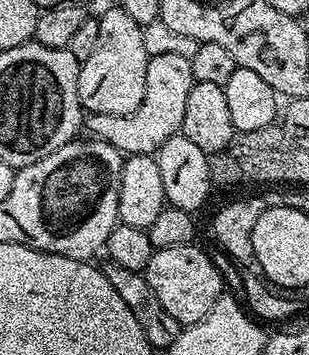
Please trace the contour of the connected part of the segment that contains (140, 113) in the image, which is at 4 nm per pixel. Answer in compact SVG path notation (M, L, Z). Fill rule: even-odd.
M177 53L150 56L143 101L140 103L139 109L131 115L89 115L87 119L88 134L115 145L117 151L125 155L156 154L163 142L180 132L184 106L194 82L189 59Z

